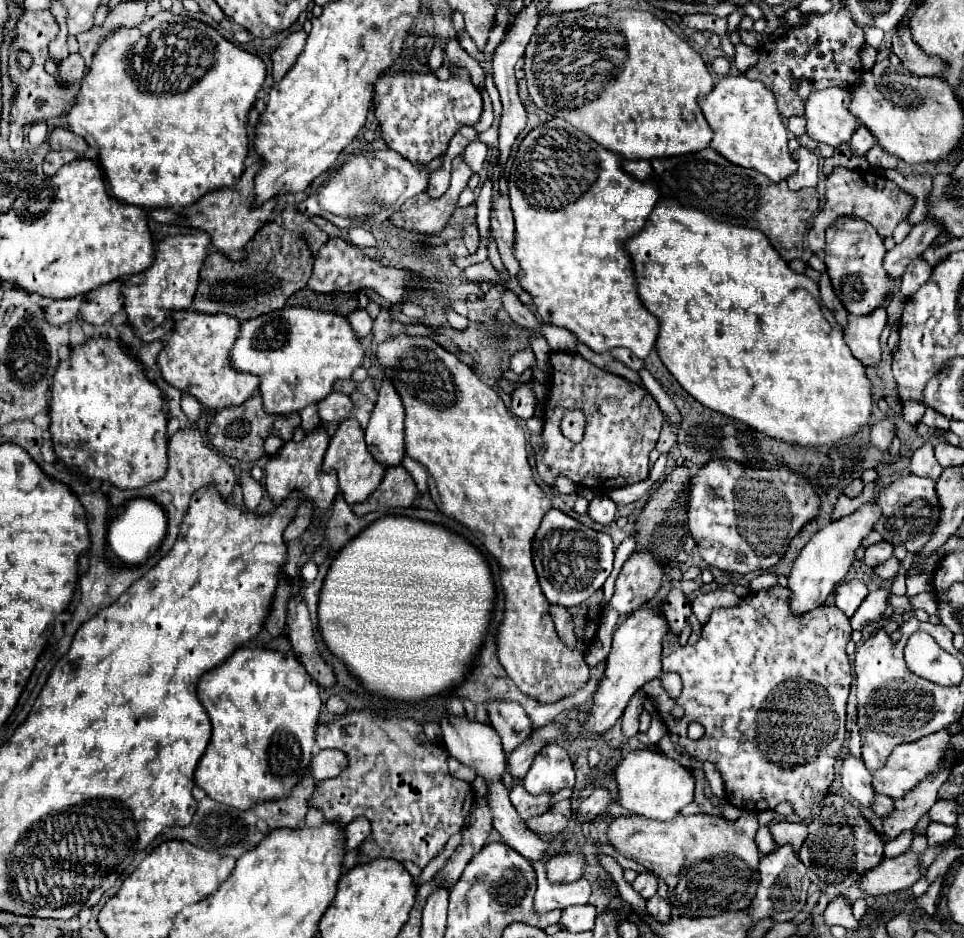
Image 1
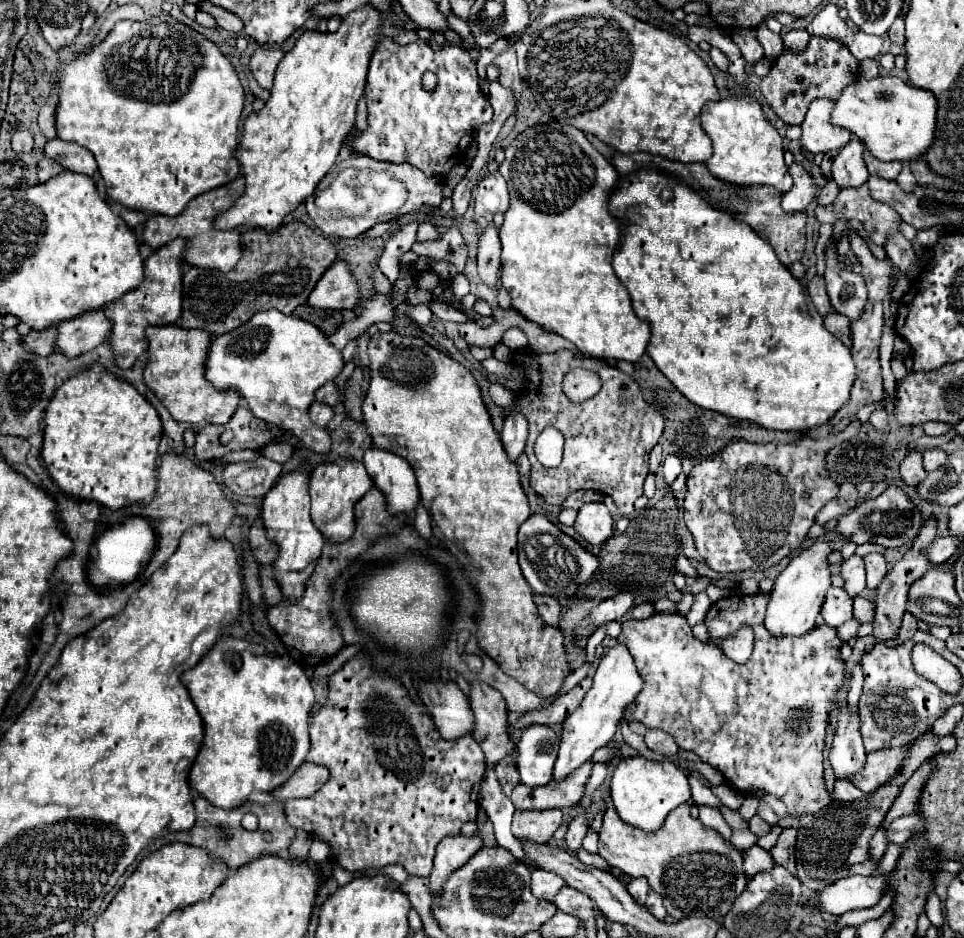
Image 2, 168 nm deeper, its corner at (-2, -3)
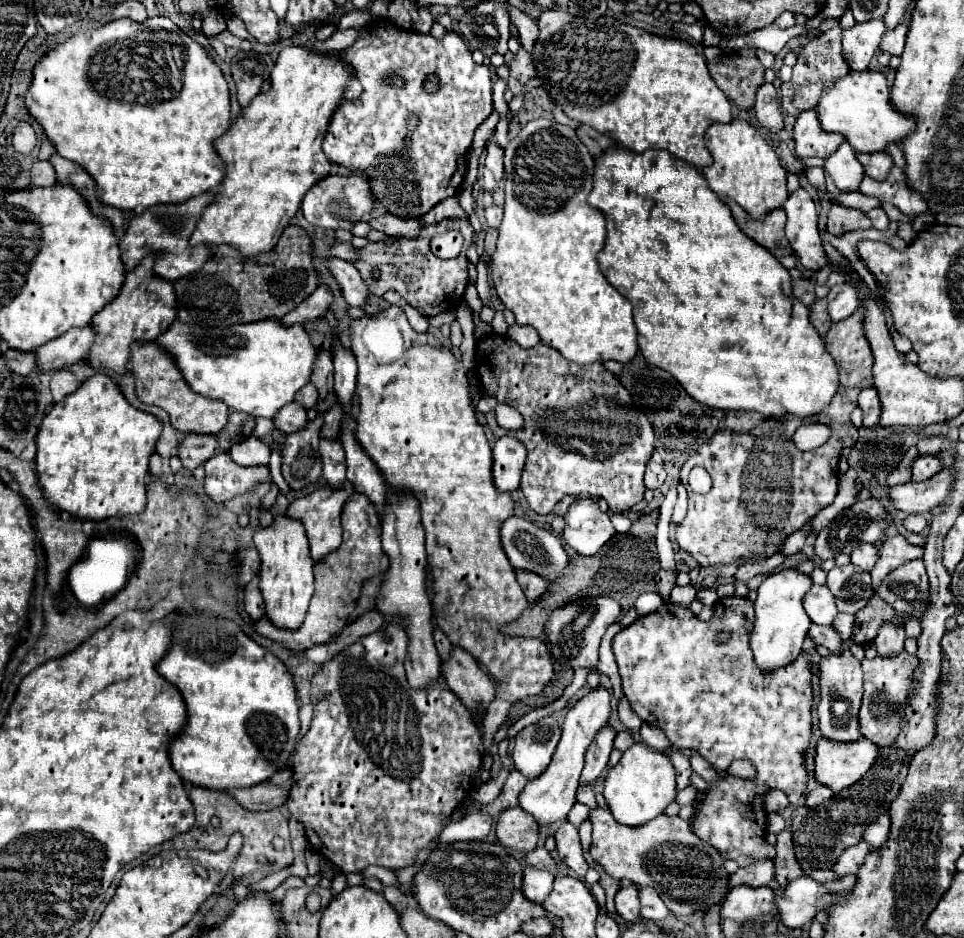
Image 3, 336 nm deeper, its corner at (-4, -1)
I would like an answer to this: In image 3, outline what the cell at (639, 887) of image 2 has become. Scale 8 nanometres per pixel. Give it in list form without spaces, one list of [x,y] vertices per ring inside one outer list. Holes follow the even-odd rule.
[[[621,888],[615,896],[615,912],[625,920],[625,922],[635,922],[639,918],[639,896],[637,888]]]

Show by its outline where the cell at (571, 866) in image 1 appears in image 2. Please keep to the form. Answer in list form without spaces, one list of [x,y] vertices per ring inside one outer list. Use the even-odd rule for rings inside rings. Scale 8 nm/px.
[[[533,870],[533,874],[531,874],[531,888],[537,898],[553,900],[563,886],[565,886],[565,880],[561,880],[561,876],[557,876],[553,872]]]

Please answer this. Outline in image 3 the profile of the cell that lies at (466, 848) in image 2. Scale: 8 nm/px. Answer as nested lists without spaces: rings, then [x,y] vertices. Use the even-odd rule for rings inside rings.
[[[471,812],[459,820],[449,822],[439,840],[441,842],[469,842],[469,840],[483,840],[493,826],[493,816],[487,812]]]

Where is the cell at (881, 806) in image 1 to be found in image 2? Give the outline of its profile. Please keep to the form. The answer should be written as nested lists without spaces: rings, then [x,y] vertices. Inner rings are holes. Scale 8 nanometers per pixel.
[[[837,780],[835,782],[835,790],[831,792],[831,798],[833,800],[861,800],[865,798],[867,794],[861,792],[855,784],[851,782],[845,782],[845,780]]]

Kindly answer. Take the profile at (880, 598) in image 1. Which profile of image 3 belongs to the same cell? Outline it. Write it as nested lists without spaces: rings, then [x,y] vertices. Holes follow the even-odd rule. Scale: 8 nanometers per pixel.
[[[811,624],[807,636],[811,638],[811,642],[813,642],[815,646],[825,646],[827,650],[835,650],[835,652],[839,652],[839,646],[843,644],[843,640],[839,638],[839,634],[837,634],[831,626]]]

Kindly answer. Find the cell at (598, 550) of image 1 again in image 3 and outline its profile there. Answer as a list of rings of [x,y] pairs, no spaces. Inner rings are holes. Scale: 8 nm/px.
[[[517,516],[507,518],[501,526],[499,536],[501,536],[501,546],[503,546],[511,566],[531,570],[531,572],[543,576],[547,582],[555,582],[563,574],[563,570],[569,562],[569,556],[565,554],[561,540],[551,530],[539,528],[539,526],[523,520],[523,518],[517,518]]]

